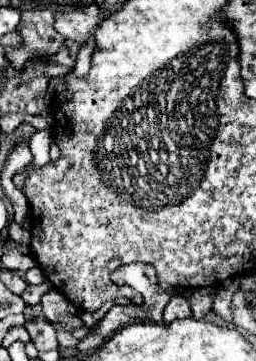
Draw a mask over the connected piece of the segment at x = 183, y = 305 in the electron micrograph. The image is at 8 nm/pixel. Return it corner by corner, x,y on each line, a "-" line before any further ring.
174,296
164,308
164,322
172,322
176,318
190,318
190,316
192,316
192,310
186,296

